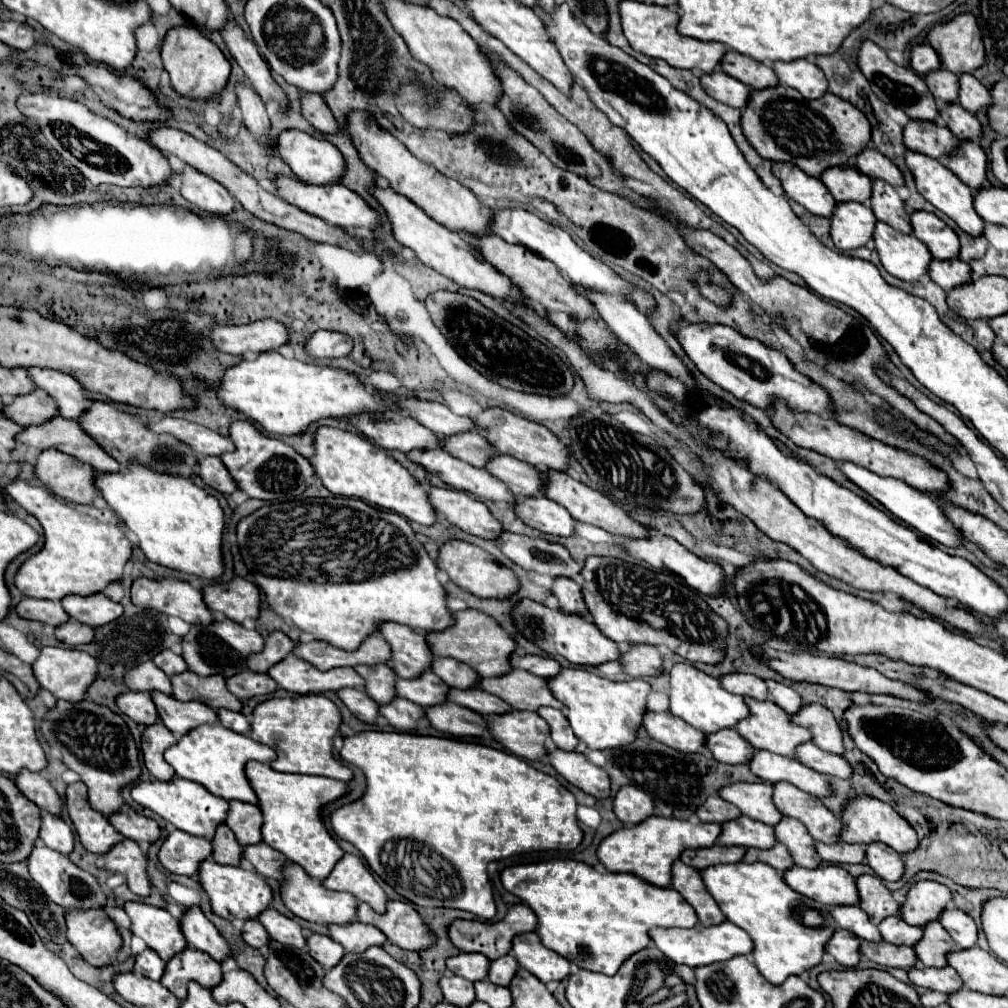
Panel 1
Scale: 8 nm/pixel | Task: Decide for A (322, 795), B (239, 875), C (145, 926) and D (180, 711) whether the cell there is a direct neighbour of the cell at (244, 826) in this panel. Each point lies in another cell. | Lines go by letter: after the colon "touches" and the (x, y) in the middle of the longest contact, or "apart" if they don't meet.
A: touches (263, 821)
B: apart
C: apart
D: apart

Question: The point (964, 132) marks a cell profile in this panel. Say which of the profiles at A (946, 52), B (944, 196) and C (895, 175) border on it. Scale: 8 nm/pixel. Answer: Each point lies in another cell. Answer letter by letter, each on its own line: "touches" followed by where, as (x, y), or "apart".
A: apart
B: apart
C: apart

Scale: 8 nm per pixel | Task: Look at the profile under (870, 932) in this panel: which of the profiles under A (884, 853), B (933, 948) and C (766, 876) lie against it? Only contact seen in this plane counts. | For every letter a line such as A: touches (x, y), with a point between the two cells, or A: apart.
A: apart
B: apart
C: touches (834, 918)

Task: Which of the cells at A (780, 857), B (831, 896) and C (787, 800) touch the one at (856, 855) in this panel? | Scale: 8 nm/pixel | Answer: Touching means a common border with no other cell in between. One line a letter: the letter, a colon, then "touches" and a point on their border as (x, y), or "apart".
A: apart
B: touches (833, 864)
C: touches (827, 843)

